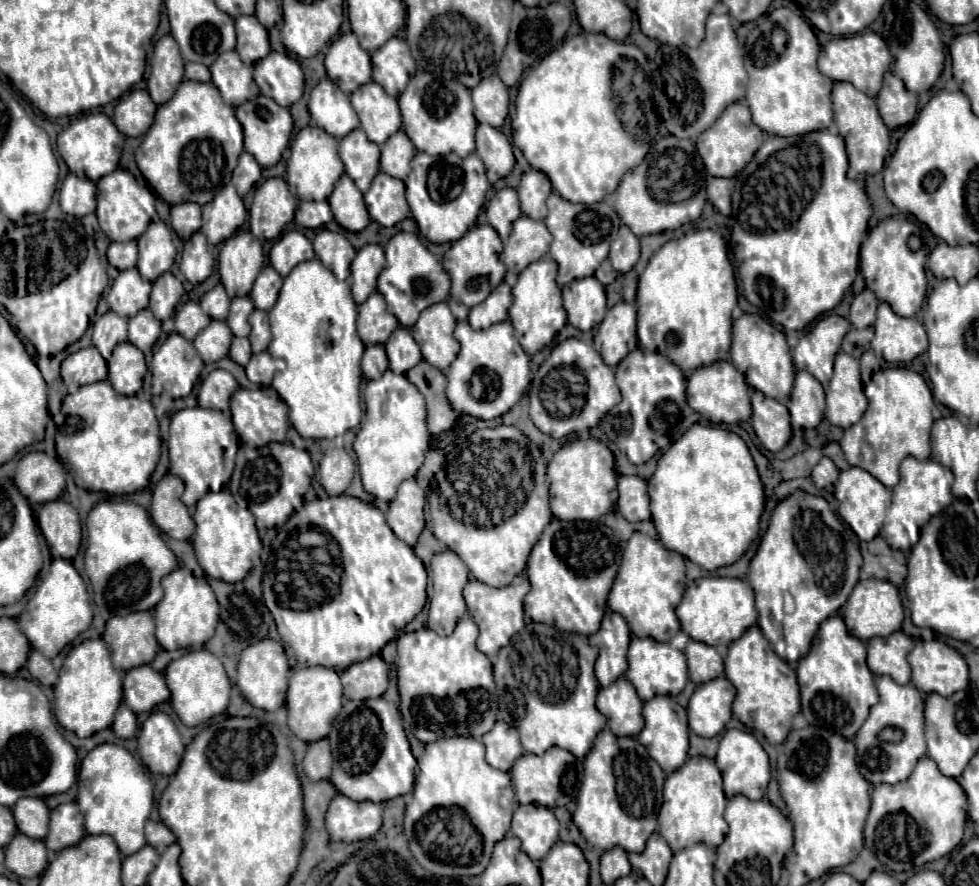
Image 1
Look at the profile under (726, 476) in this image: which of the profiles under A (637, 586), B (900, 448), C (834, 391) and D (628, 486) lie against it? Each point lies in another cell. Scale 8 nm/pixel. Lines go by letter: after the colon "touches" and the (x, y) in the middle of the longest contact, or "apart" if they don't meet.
A: touches (665, 545)
B: apart
C: apart
D: touches (649, 499)

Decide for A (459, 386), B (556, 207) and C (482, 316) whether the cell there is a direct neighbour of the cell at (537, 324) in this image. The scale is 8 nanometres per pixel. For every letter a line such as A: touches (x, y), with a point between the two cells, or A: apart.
A: touches (518, 340)
B: touches (557, 270)
C: touches (511, 301)

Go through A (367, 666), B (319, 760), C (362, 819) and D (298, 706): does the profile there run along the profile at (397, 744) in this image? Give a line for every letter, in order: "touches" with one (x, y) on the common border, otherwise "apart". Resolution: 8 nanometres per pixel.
A: touches (359, 699)
B: touches (332, 757)
C: touches (356, 800)
D: touches (339, 711)

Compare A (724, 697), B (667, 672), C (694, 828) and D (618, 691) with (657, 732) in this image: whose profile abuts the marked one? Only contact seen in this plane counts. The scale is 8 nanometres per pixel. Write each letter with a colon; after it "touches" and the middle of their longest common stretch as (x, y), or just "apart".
A: touches (687, 720)
B: touches (661, 695)
C: touches (679, 767)
D: touches (642, 720)

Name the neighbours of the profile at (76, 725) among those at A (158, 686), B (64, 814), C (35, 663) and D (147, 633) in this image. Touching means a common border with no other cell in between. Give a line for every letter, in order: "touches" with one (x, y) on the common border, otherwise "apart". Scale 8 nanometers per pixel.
A: touches (122, 687)
B: apart
C: touches (57, 679)
D: touches (111, 655)

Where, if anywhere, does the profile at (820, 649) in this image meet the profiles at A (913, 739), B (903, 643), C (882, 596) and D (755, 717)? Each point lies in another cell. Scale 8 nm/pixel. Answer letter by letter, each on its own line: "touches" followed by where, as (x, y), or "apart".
A: touches (870, 708)
B: touches (866, 661)
C: touches (848, 630)
D: touches (798, 689)

